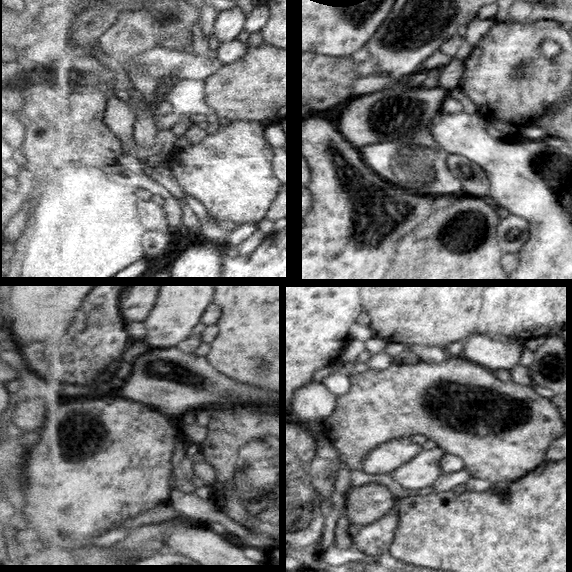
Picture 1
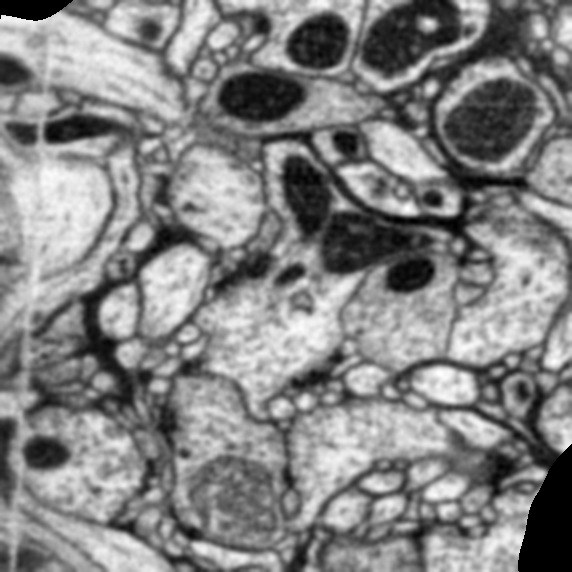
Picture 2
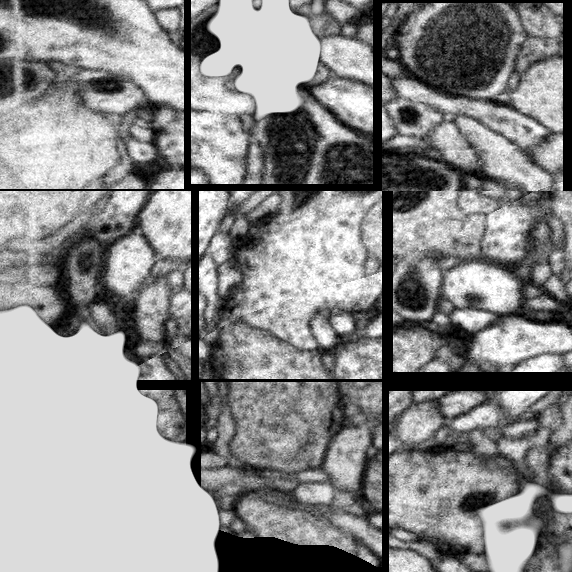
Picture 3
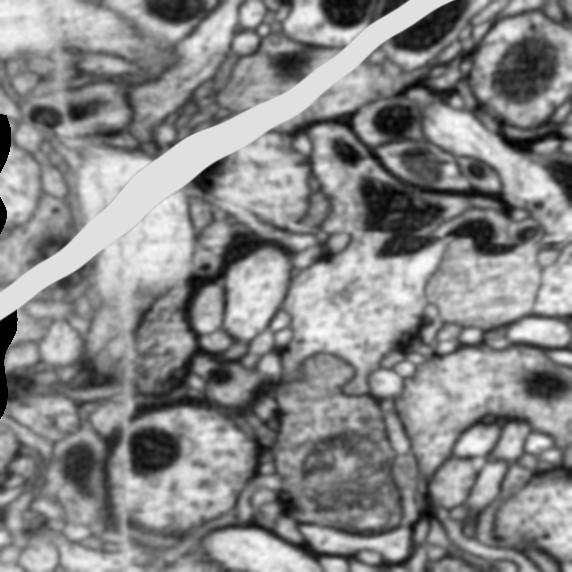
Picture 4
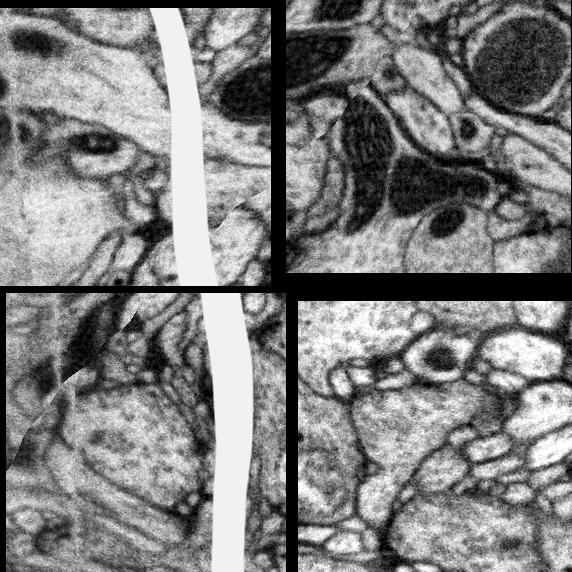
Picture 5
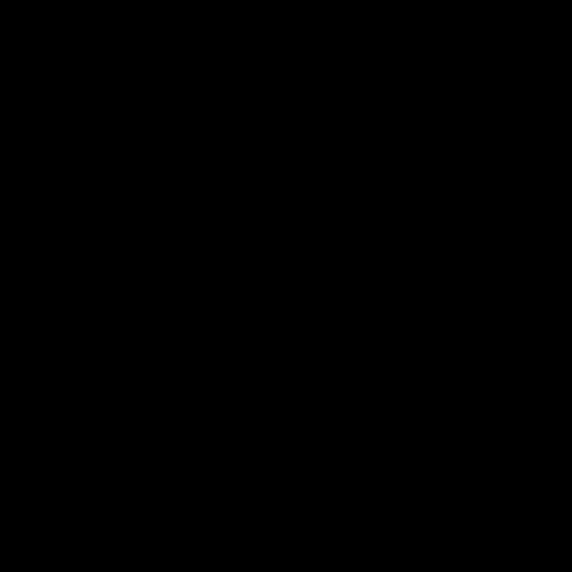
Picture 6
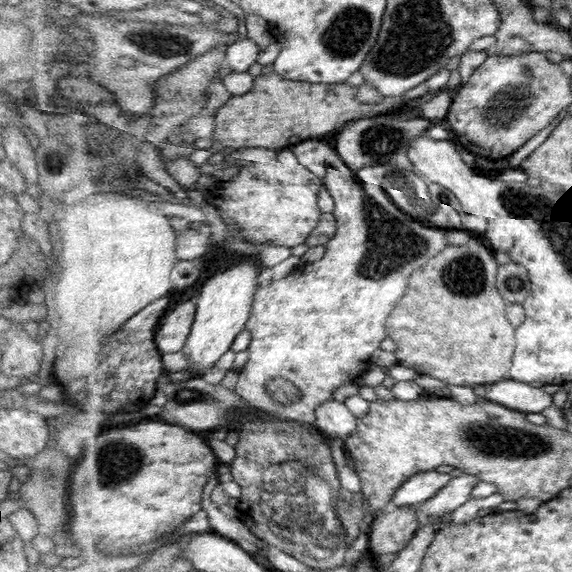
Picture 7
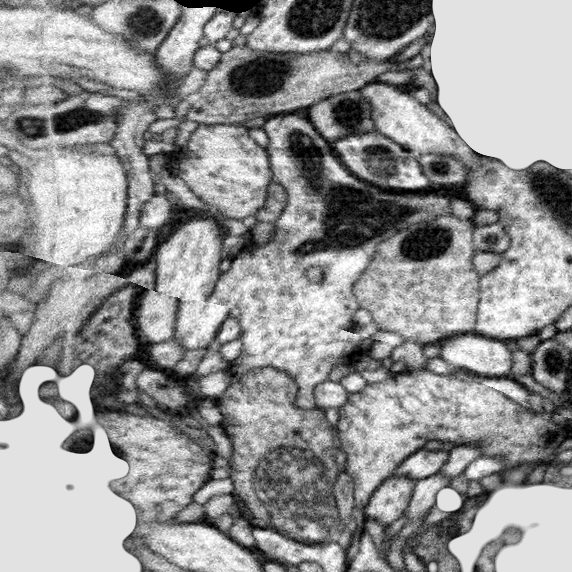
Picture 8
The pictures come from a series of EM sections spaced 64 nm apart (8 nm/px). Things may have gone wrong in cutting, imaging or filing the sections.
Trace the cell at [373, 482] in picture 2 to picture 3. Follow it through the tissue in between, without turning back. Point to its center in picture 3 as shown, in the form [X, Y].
[465, 397]

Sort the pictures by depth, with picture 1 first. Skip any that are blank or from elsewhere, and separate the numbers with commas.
1, 7, 4, 8, 2, 5, 3

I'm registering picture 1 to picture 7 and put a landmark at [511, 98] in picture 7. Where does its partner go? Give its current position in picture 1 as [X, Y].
[524, 66]

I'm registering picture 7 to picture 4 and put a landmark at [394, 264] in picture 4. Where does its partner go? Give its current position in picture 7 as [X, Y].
[362, 287]

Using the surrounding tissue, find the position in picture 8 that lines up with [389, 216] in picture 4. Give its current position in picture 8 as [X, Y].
[342, 219]

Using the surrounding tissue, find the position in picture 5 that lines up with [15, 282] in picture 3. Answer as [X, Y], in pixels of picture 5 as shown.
[40, 333]

